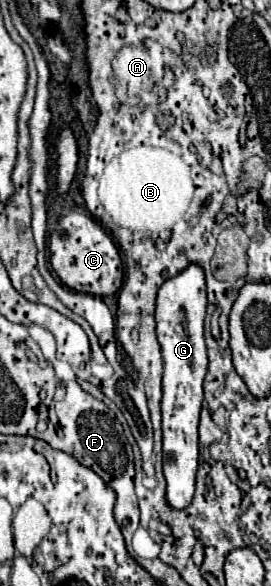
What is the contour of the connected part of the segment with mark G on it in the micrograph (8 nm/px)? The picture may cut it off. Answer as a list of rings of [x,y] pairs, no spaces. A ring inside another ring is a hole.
[[[189,265],[177,277],[167,279],[156,297],[156,335],[163,353],[163,475],[167,481],[167,505],[181,511],[191,505],[195,473],[199,466],[199,411],[203,401],[203,377],[207,373],[207,347],[203,319],[207,307],[205,275],[201,267]]]

